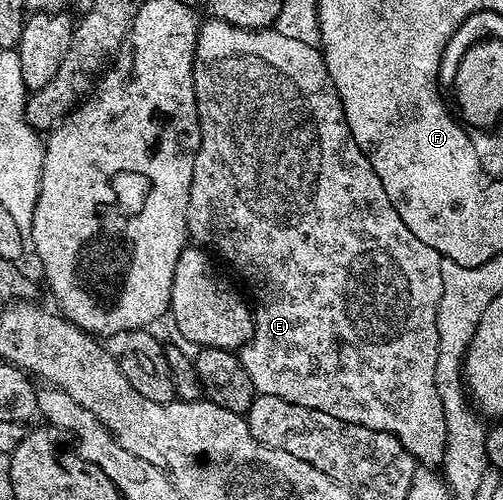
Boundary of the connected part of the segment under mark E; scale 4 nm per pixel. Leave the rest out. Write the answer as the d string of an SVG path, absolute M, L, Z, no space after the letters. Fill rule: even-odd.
M211 17L209 21L203 21L198 27L198 43L194 53L194 91L198 119L202 125L202 143L192 168L186 228L195 243L209 248L232 269L238 270L239 276L250 285L254 293L254 331L250 339L240 347L244 372L248 372L258 394L280 396L280 400L328 412L328 416L336 416L336 420L395 434L406 451L421 465L422 462L426 465L423 467L441 467L446 451L446 421L444 404L440 404L440 392L436 392L436 312L442 291L442 255L436 252L436 248L428 248L424 240L419 240L408 229L408 224L400 220L400 212L392 208L392 200L388 200L388 192L384 192L380 176L376 176L368 156L364 156L348 128L342 101L332 84L332 76L321 49L317 45L304 44L303 41L282 36L275 28L249 30L234 26L222 18Z

